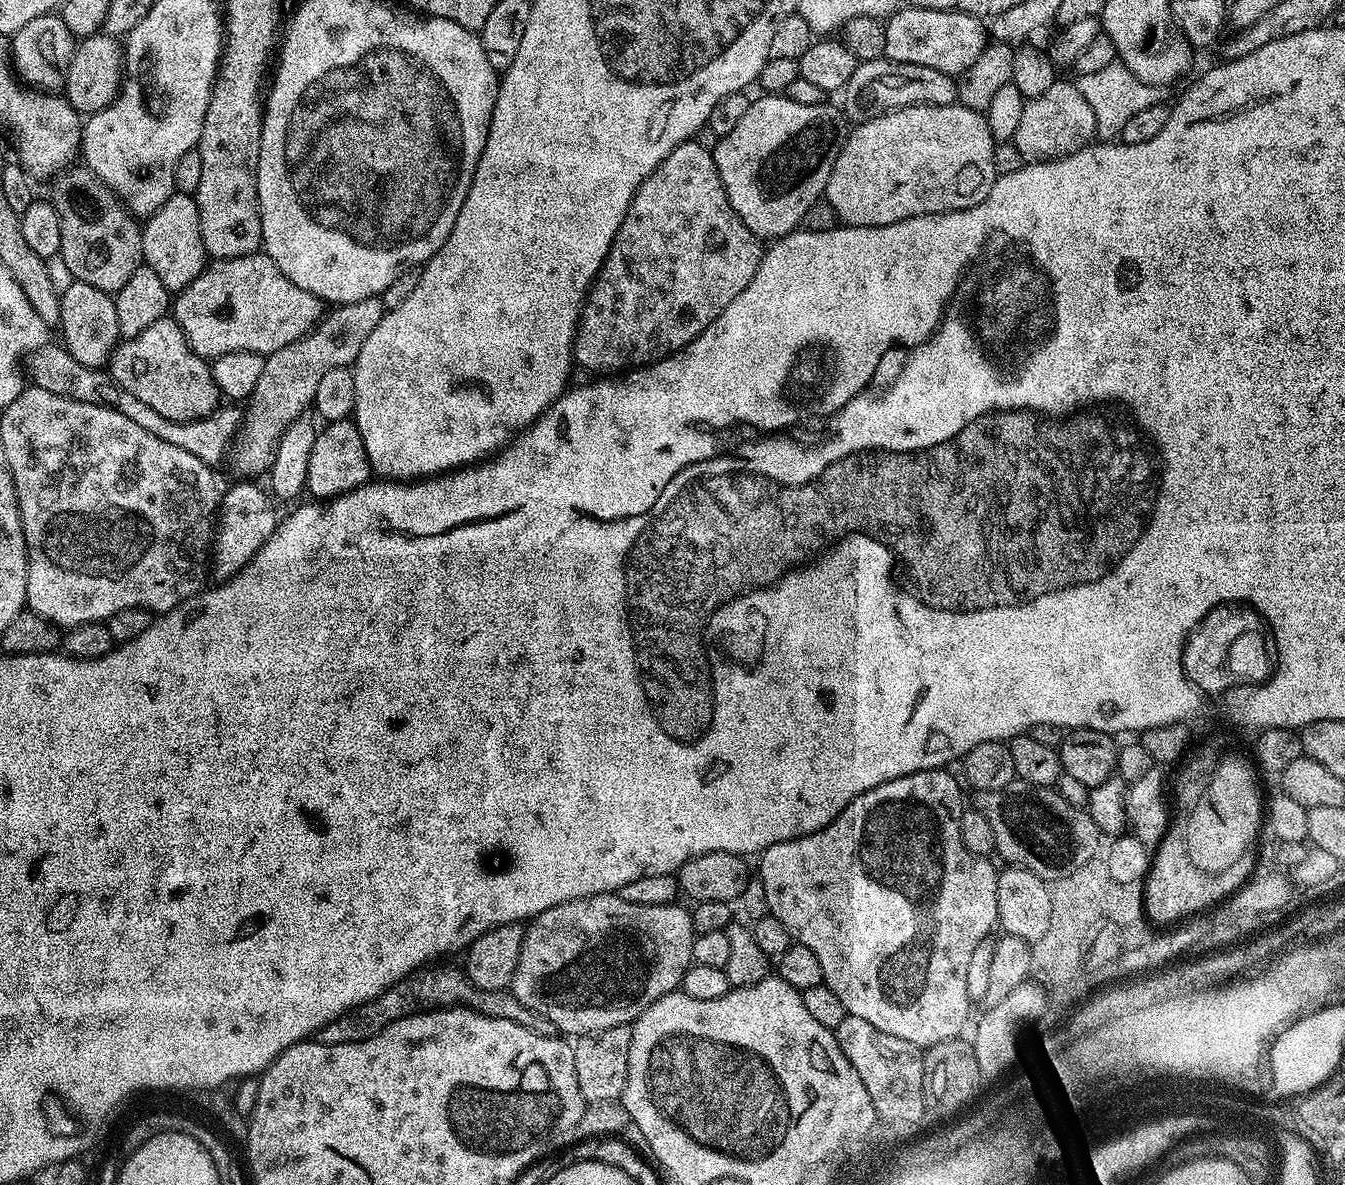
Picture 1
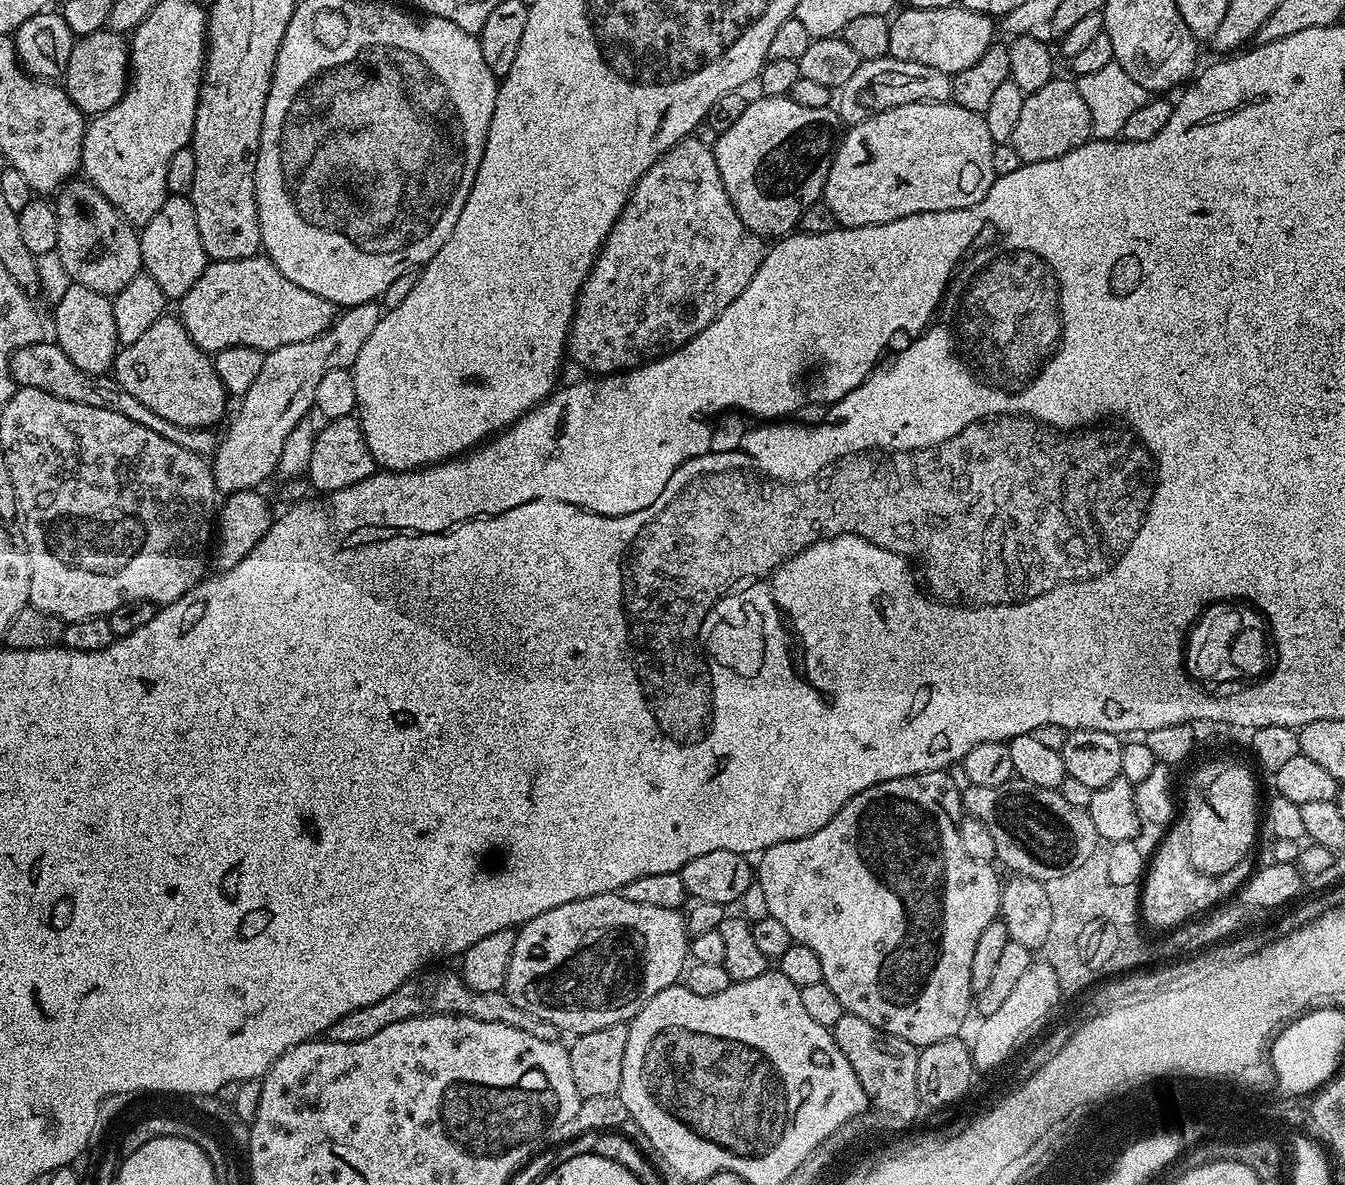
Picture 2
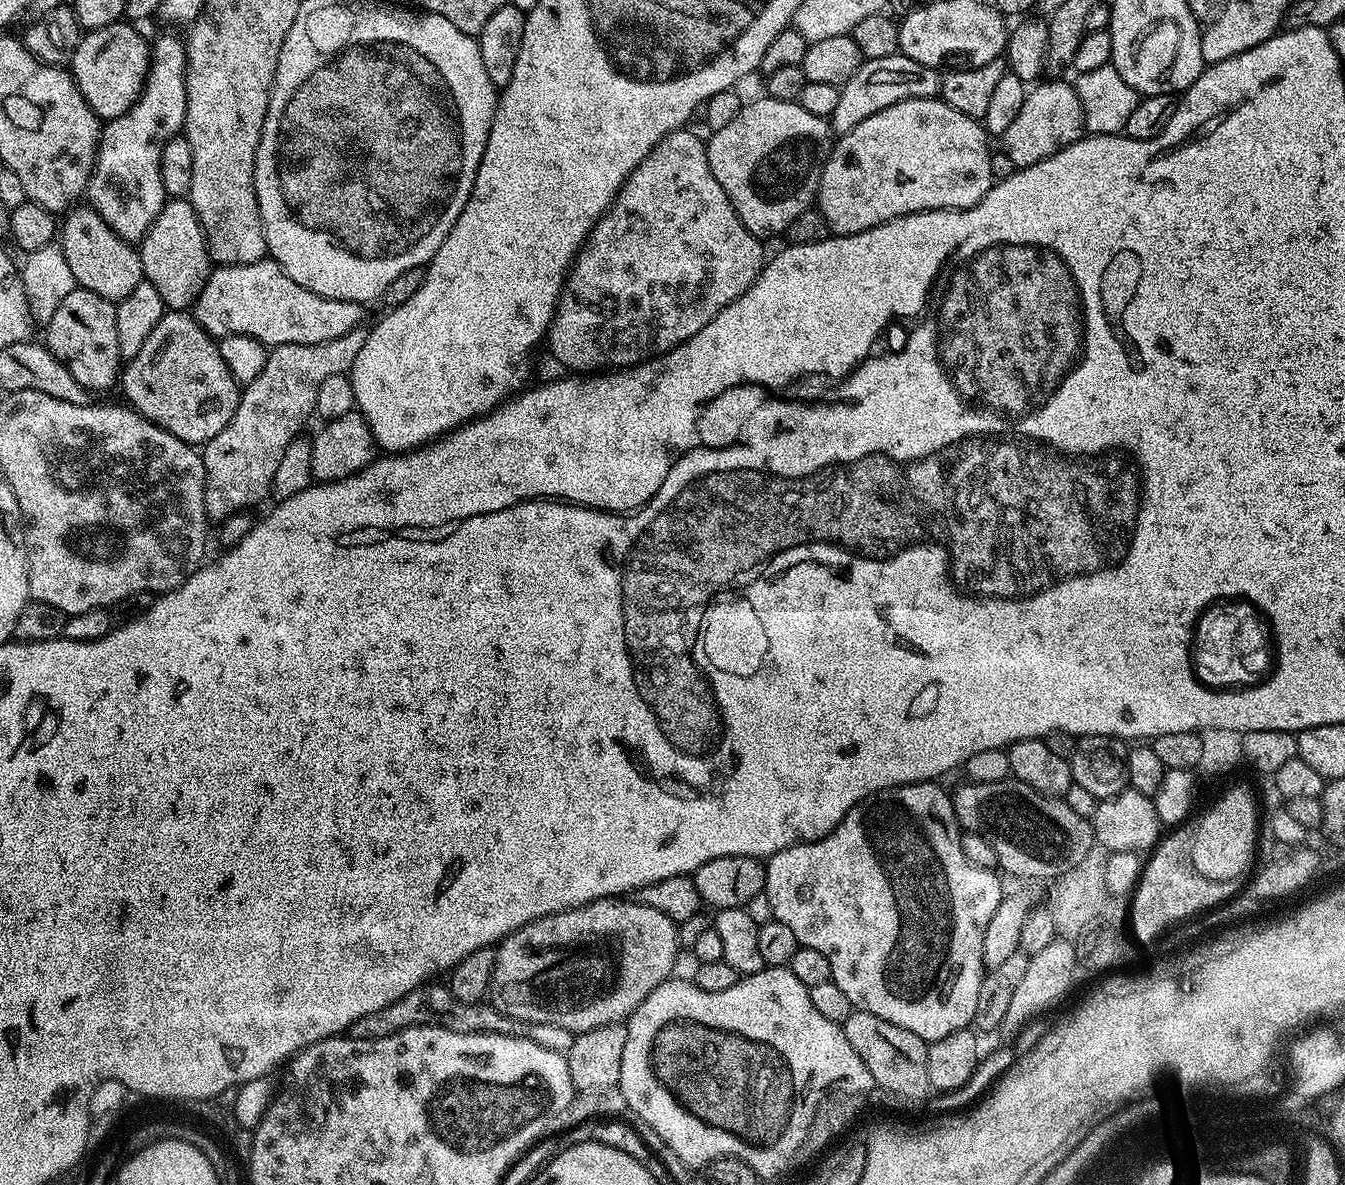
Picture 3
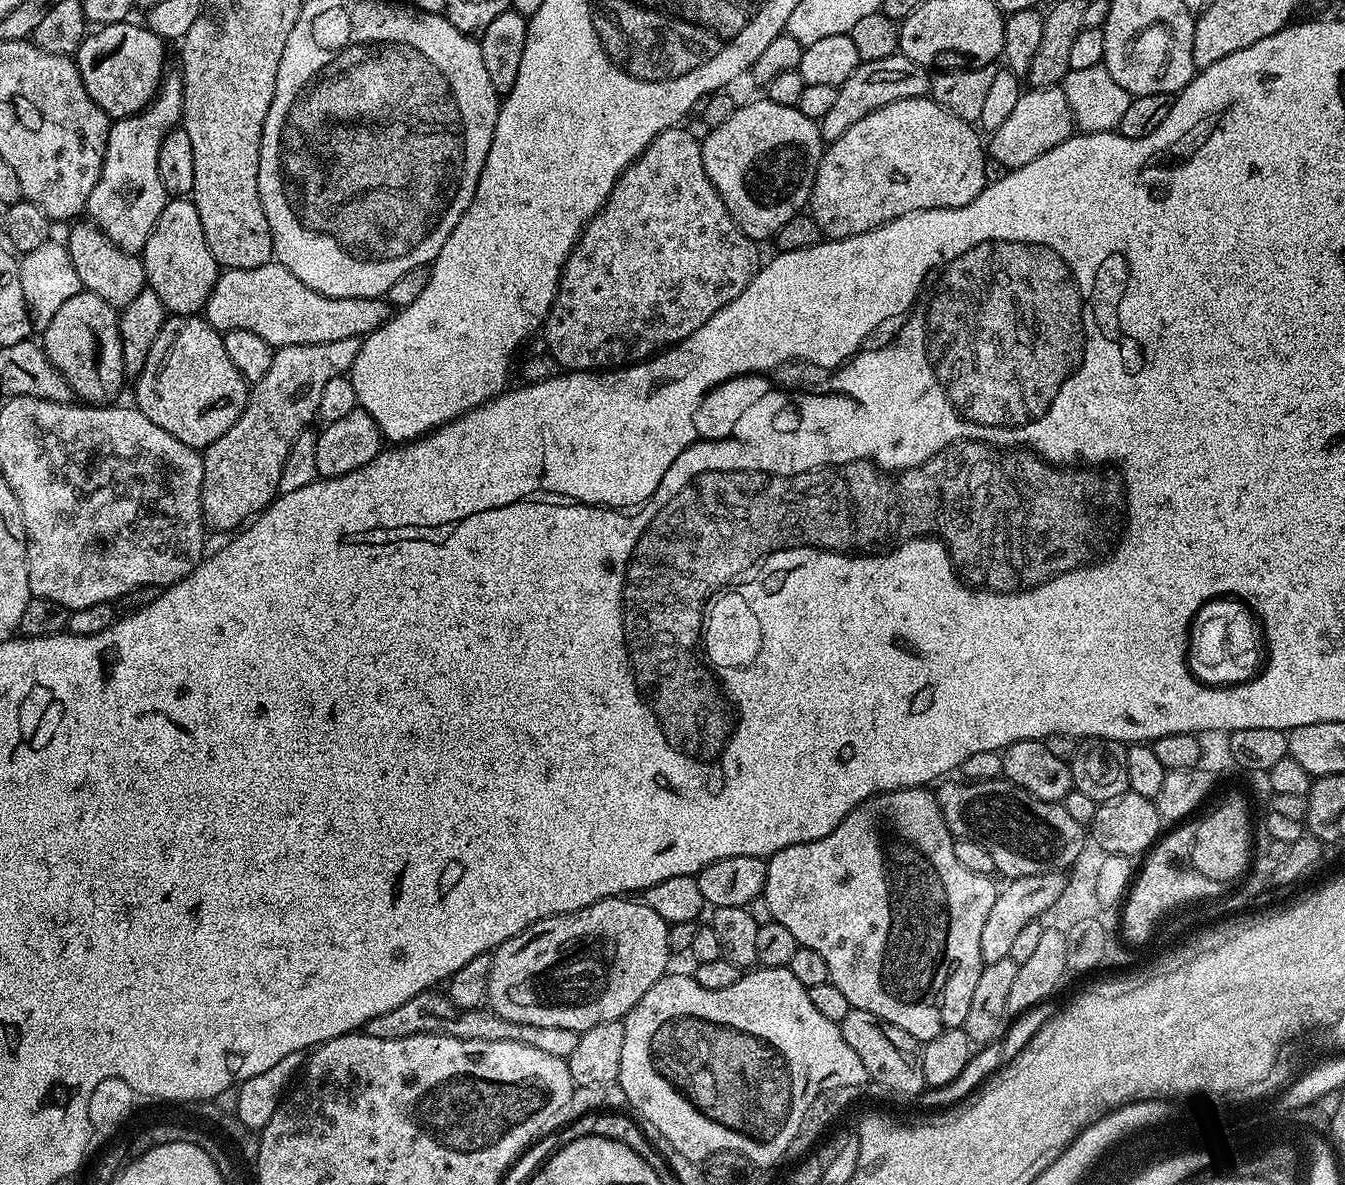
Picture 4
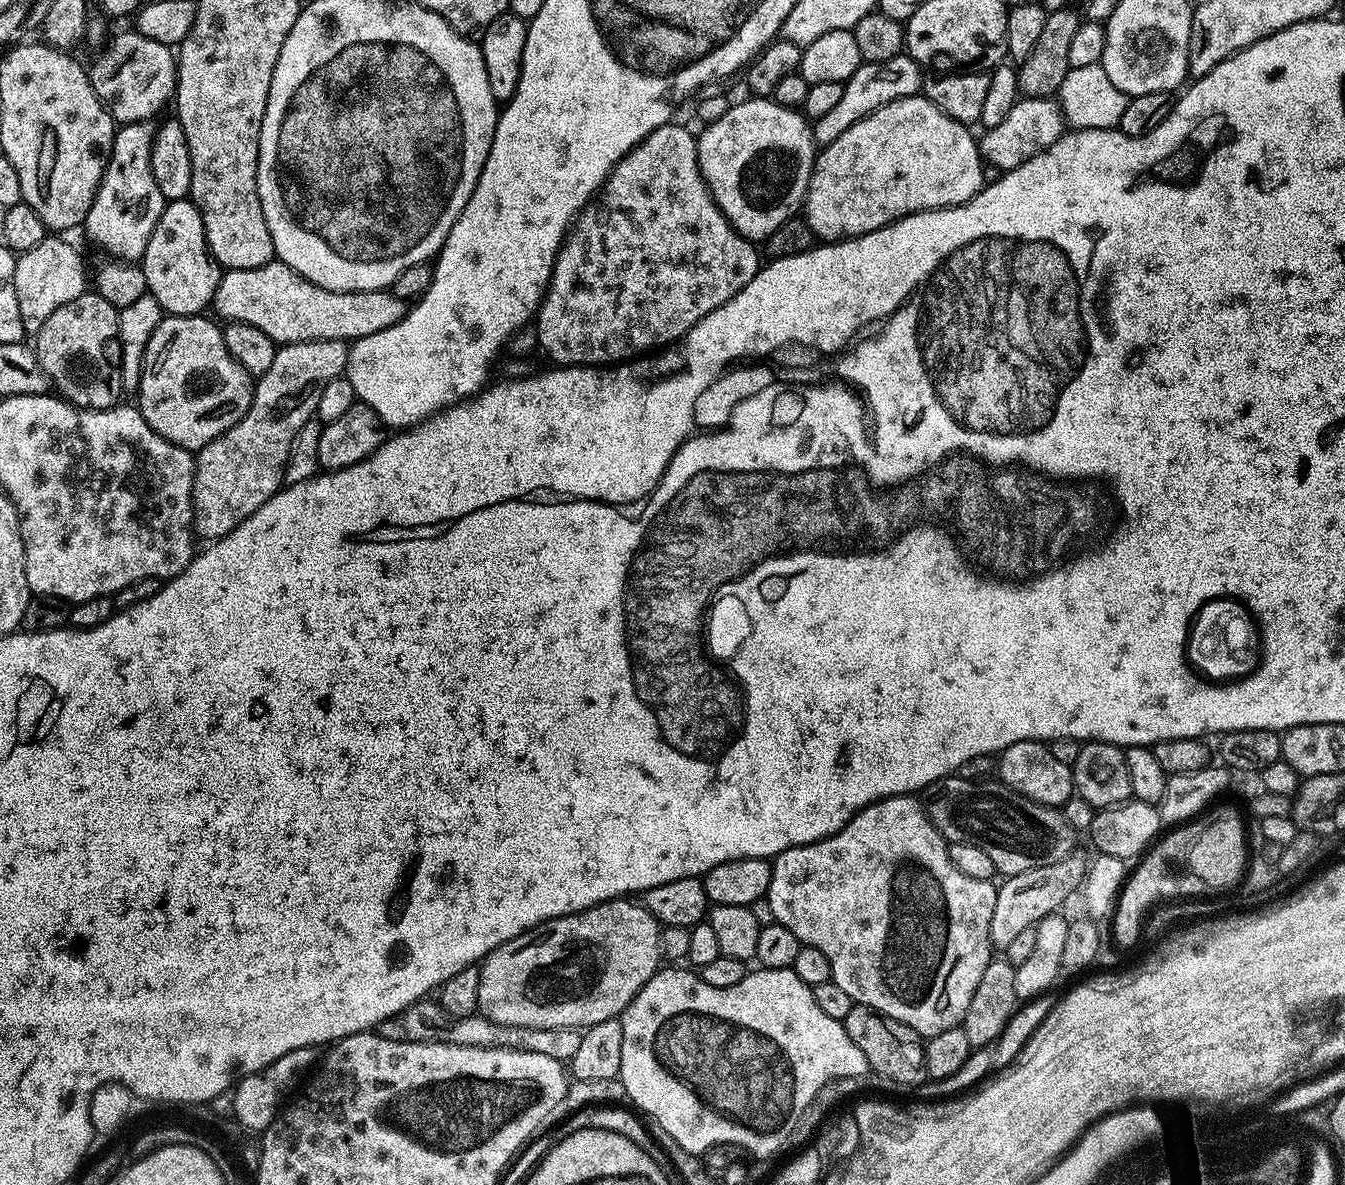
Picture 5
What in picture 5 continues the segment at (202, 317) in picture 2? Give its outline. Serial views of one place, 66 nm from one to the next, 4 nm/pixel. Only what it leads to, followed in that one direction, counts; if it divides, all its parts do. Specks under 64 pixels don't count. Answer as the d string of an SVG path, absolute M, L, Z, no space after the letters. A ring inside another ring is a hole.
M273 262L263 264L250 270L237 268L225 271L220 278L216 296L212 299L211 307L216 308L217 317L225 316L225 321L246 322L250 326L258 326L262 334L266 334L277 345L297 344L307 340L342 340L351 342L358 338L366 338L366 334L378 334L390 326L394 326L406 311L405 301L395 296L391 290L378 292L335 292L326 290L298 274L290 266Z

